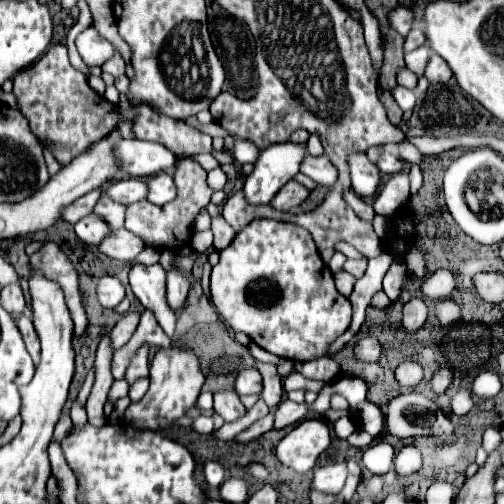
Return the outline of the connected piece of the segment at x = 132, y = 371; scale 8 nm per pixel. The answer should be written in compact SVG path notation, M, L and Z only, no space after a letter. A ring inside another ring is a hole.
M143 344L129 360L129 368L127 368L127 374L125 378L129 380L129 384L137 378L143 378L143 376L149 376L149 344Z

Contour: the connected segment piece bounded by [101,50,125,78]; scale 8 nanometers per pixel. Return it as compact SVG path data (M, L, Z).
M115 50L113 58L109 58L101 68L103 68L103 72L113 74L115 78L117 78L117 76L121 76L121 74L125 74L125 60L123 60L121 52L119 52L119 50Z

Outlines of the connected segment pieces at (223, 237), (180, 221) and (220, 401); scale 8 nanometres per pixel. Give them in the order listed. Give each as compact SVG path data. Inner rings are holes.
M223 216L213 218L213 222L211 222L211 230L213 230L213 234L215 234L215 242L213 242L213 246L215 246L217 252L225 250L225 248L231 244L231 240L235 238L235 230L223 220Z
M181 158L177 162L175 170L177 170L175 172L177 198L173 202L169 202L165 206L155 206L149 200L139 200L137 204L127 206L125 230L129 230L135 236L139 236L143 240L145 248L151 248L151 250L167 248L167 250L179 252L183 246L189 244L189 236L191 236L191 230L193 230L197 214L211 202L213 190L207 184L205 170L197 162L193 162L189 158Z
M219 390L213 396L215 396L215 406L213 408L221 418L225 418L225 422L231 422L231 420L245 414L245 406L241 404L235 390Z

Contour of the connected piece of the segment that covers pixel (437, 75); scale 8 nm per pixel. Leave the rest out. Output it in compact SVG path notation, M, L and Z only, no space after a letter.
M431 54L423 76L425 76L431 84L435 84L435 82L447 82L447 80L453 76L453 72L451 72L451 68L447 66L447 62L445 62L441 56Z

